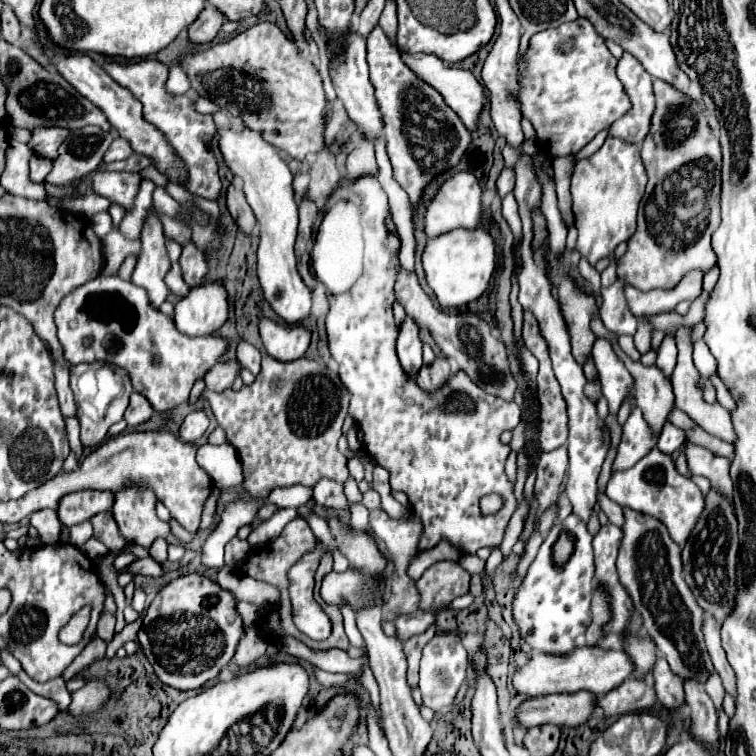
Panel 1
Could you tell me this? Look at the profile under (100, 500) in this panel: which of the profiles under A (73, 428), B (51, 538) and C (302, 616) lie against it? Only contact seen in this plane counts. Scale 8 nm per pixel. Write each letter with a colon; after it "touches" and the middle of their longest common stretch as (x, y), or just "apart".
A: apart
B: touches (58, 518)
C: apart

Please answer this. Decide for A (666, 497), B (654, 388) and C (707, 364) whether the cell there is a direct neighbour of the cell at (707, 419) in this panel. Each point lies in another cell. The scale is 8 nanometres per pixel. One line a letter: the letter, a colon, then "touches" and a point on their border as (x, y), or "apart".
A: apart
B: touches (673, 391)
C: touches (694, 363)

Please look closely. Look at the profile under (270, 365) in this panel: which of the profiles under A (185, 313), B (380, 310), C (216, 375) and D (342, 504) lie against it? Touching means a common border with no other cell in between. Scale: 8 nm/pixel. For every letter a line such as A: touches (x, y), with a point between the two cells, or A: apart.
A: apart
B: touches (346, 389)
C: touches (218, 391)
D: touches (328, 479)

